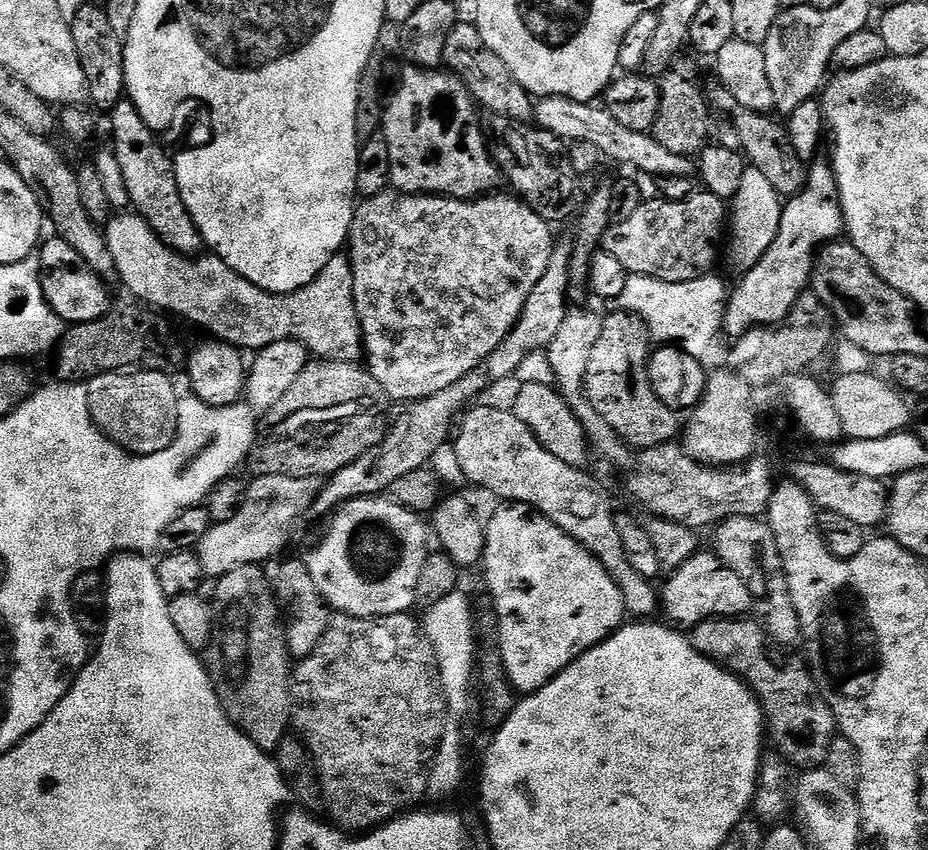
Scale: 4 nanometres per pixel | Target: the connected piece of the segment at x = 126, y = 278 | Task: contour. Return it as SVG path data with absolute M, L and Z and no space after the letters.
M135 214L113 215L107 221L104 241L108 244L110 258L114 258L119 283L124 283L140 299L137 301L147 302L153 309L163 310L165 313L173 312L174 315L181 316L182 319L189 320L200 328L205 328L208 331L205 333L211 334L217 340L225 340L241 350L247 348L259 350L274 342L297 340L308 347L313 357L321 360L337 360L354 364L361 359L364 335L360 329L360 319L354 302L352 262L347 255L338 254L330 258L330 262L322 266L314 282L293 292L274 294L242 278L225 260L221 260L215 254L183 256L182 253L174 251L170 246L166 246L166 242L162 242L162 238L158 238L158 234L154 234L152 227L142 217Z

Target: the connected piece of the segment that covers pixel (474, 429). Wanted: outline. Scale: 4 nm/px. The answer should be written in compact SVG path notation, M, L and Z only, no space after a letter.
M507 407L475 408L463 413L454 432L456 464L461 474L470 483L493 492L500 502L525 505L547 520L553 520L603 566L606 574L610 574L622 594L624 611L629 617L655 617L652 615L658 612L657 585L634 574L630 562L626 562L622 541L618 539L617 513L612 512L612 500L600 481L585 469L566 466L566 462L554 458L554 454L534 438L526 422L519 420Z

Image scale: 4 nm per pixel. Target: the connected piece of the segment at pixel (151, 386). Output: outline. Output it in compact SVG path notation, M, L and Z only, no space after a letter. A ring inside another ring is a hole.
M121 370L118 372L104 372L101 376L94 376L87 381L90 414L94 422L118 446L125 448L133 456L149 456L158 454L158 450L166 450L176 441L176 431L180 425L181 397L176 396L176 388L172 380L160 370Z

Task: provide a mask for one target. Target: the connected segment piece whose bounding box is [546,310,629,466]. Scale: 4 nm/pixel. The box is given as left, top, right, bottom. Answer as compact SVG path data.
M569 311L568 316L562 322L562 326L558 329L558 334L554 334L554 342L550 342L550 346L546 349L546 357L548 356L548 364L552 367L553 374L556 375L555 387L564 397L565 402L571 406L578 422L582 422L584 435L588 437L591 451L599 459L610 460L613 464L620 466L623 465L623 460L627 458L629 449L620 439L619 434L610 426L610 422L606 422L606 418L602 418L602 414L598 414L598 410L594 410L594 406L584 395L586 362L590 358L590 350L598 338L598 334L602 332L603 325L601 313Z

